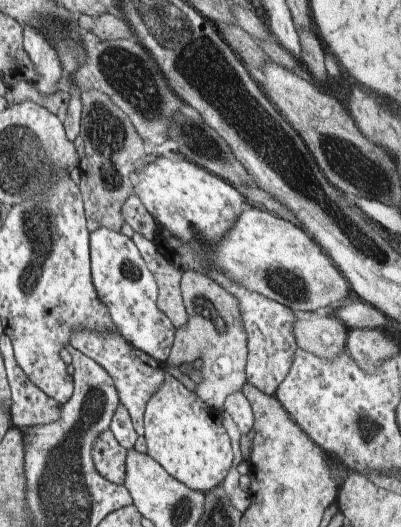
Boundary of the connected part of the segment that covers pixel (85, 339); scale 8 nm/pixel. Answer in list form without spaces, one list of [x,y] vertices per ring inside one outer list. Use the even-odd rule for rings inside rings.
[[[80,330],[72,332],[72,345],[77,351],[94,359],[114,380],[116,392],[118,392],[119,402],[128,410],[132,424],[139,436],[143,436],[144,430],[144,413],[147,402],[150,397],[158,391],[160,384],[164,383],[166,371],[163,364],[158,364],[152,356],[138,350],[131,345],[123,336],[106,332],[98,334],[92,330]]]

